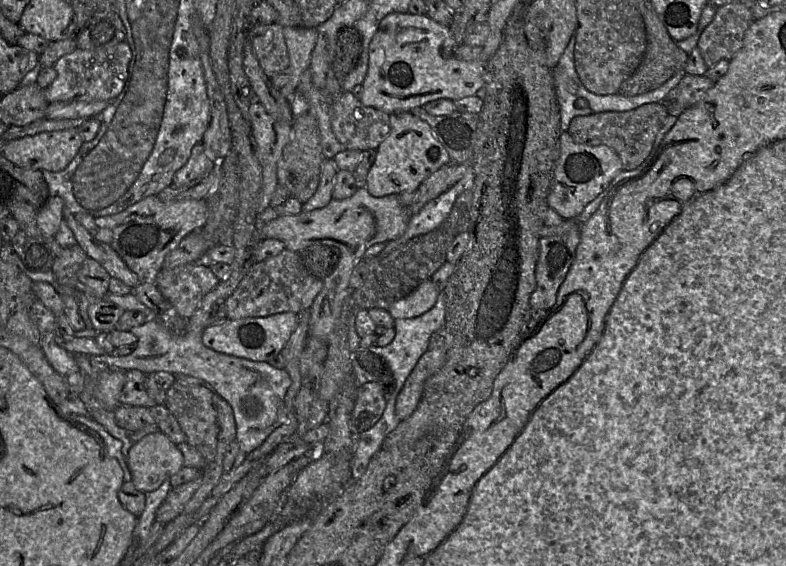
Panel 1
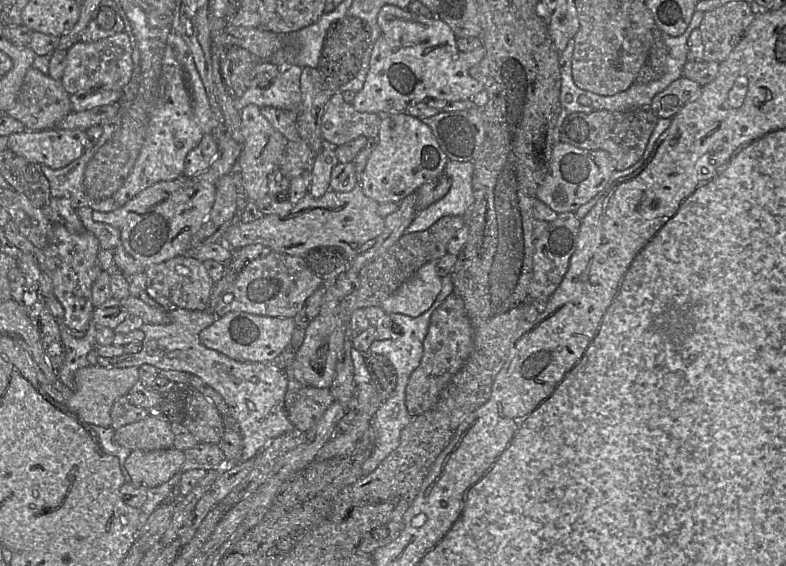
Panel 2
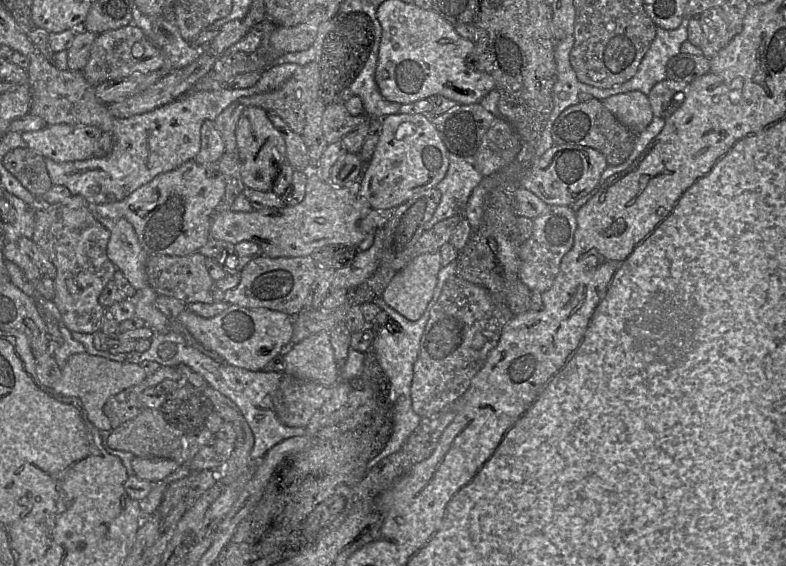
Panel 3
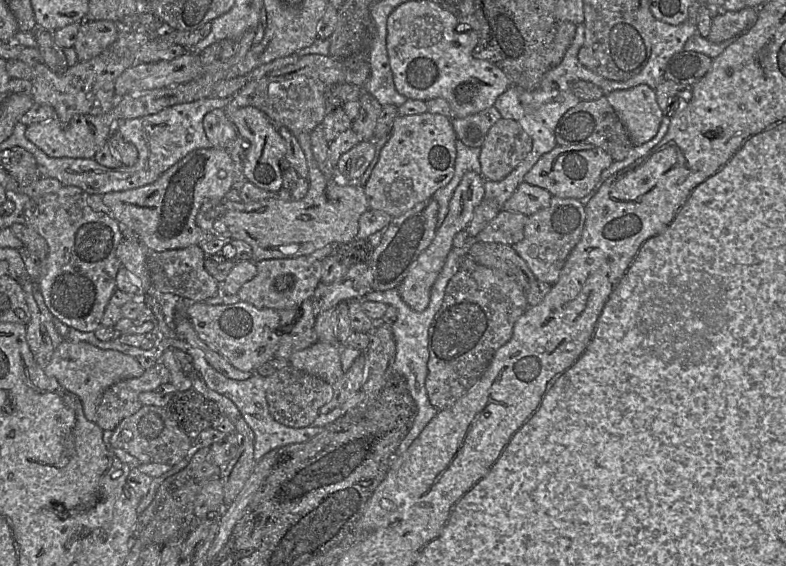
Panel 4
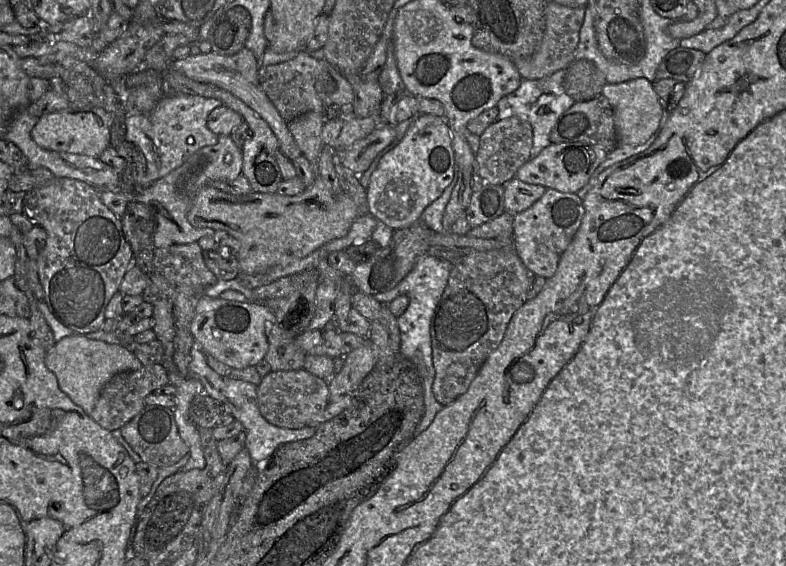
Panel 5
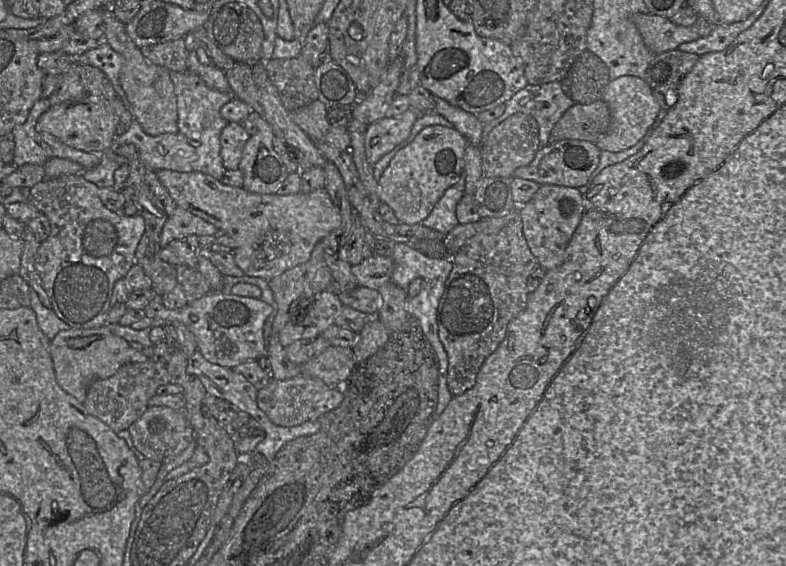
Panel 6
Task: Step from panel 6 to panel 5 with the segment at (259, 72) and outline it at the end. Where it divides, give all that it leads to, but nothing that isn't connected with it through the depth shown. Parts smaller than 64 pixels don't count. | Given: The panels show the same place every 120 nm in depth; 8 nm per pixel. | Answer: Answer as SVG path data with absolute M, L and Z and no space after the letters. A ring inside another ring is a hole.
M245 47L232 56L222 56L211 51L204 51L200 55L190 55L183 60L174 60L171 68L196 82L210 84L239 98L268 124L276 136L279 142L279 150L283 154L291 160L302 155L299 146L288 129L288 123L281 117L261 87L258 77L259 62L251 50Z

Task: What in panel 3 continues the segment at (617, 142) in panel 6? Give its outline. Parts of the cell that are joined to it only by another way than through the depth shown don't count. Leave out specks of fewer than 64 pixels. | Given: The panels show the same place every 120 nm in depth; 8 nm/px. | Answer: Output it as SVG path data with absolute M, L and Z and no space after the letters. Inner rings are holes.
M640 91L617 94L604 100L616 118L634 132L644 131L654 118L648 96Z

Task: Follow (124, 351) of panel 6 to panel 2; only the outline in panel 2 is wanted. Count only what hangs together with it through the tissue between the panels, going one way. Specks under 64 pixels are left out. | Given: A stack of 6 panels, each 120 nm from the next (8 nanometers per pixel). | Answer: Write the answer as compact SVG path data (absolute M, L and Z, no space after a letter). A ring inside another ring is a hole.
M89 365L79 369L74 376L75 392L65 403L85 423L103 428L111 427L111 409L116 400L127 396L134 384L139 381L139 367L104 368Z

